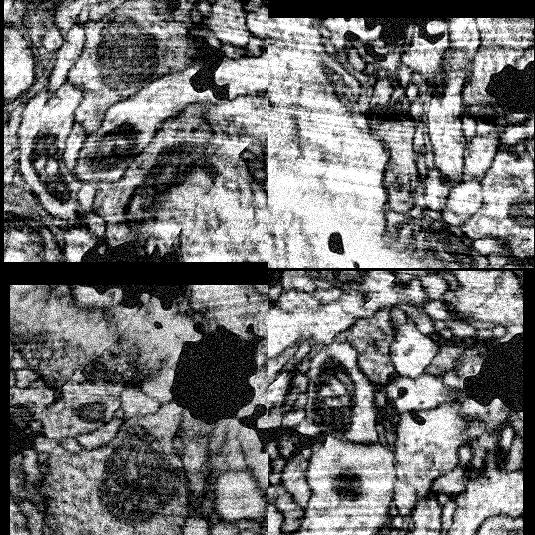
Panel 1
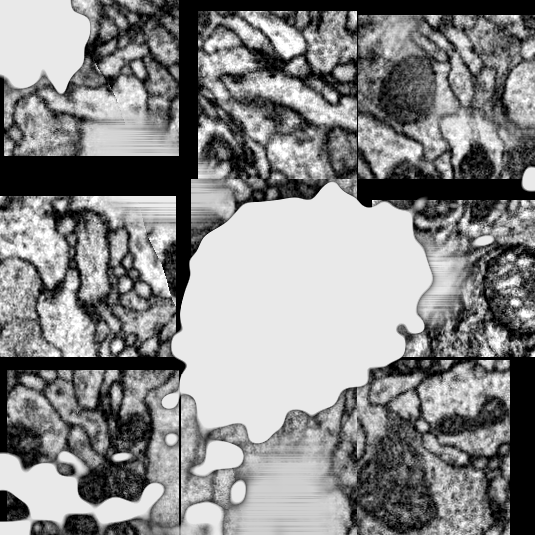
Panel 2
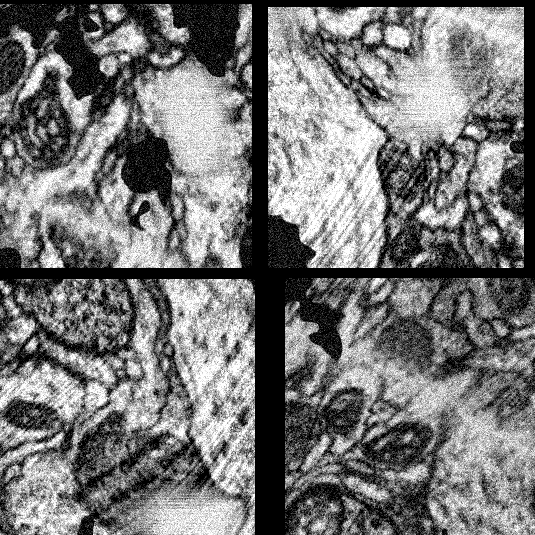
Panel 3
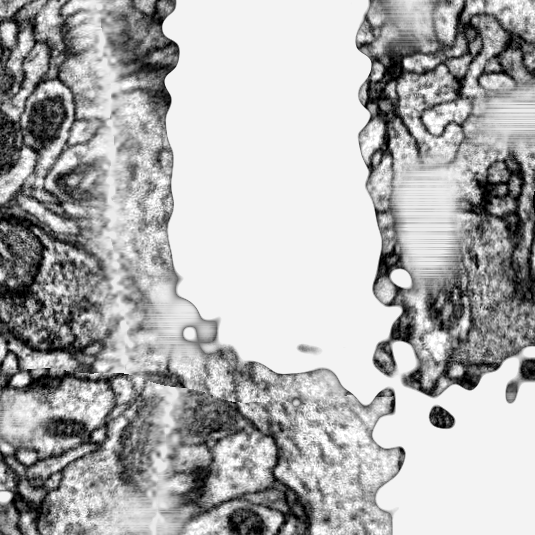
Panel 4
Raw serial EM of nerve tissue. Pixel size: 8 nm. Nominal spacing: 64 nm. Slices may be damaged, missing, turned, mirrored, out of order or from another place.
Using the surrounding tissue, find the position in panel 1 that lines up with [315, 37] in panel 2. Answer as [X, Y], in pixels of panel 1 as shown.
[243, 10]

